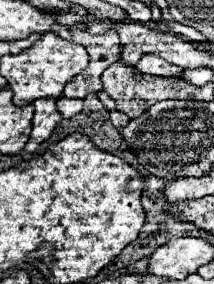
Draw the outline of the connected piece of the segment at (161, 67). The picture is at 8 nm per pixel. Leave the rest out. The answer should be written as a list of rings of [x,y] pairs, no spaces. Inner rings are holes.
[[[143,53],[141,59],[139,59],[139,63],[137,63],[137,69],[141,73],[161,75],[161,77],[181,77],[183,75],[181,67],[171,65],[165,59],[161,59],[159,55],[153,55],[153,53]]]

